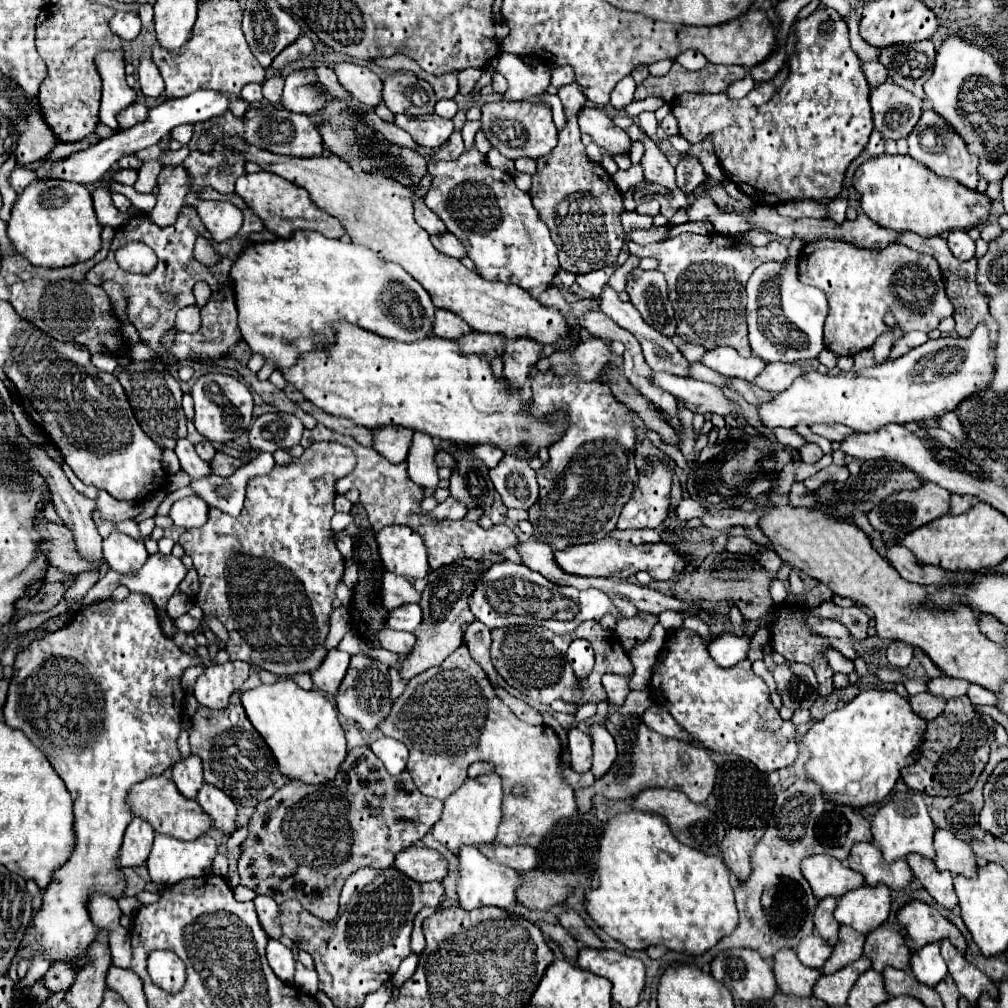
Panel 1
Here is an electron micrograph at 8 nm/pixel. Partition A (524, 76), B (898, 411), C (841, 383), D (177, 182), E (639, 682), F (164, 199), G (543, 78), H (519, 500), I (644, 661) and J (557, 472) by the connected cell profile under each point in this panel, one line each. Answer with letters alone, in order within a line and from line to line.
A G
B C
D F
E I
H
J

